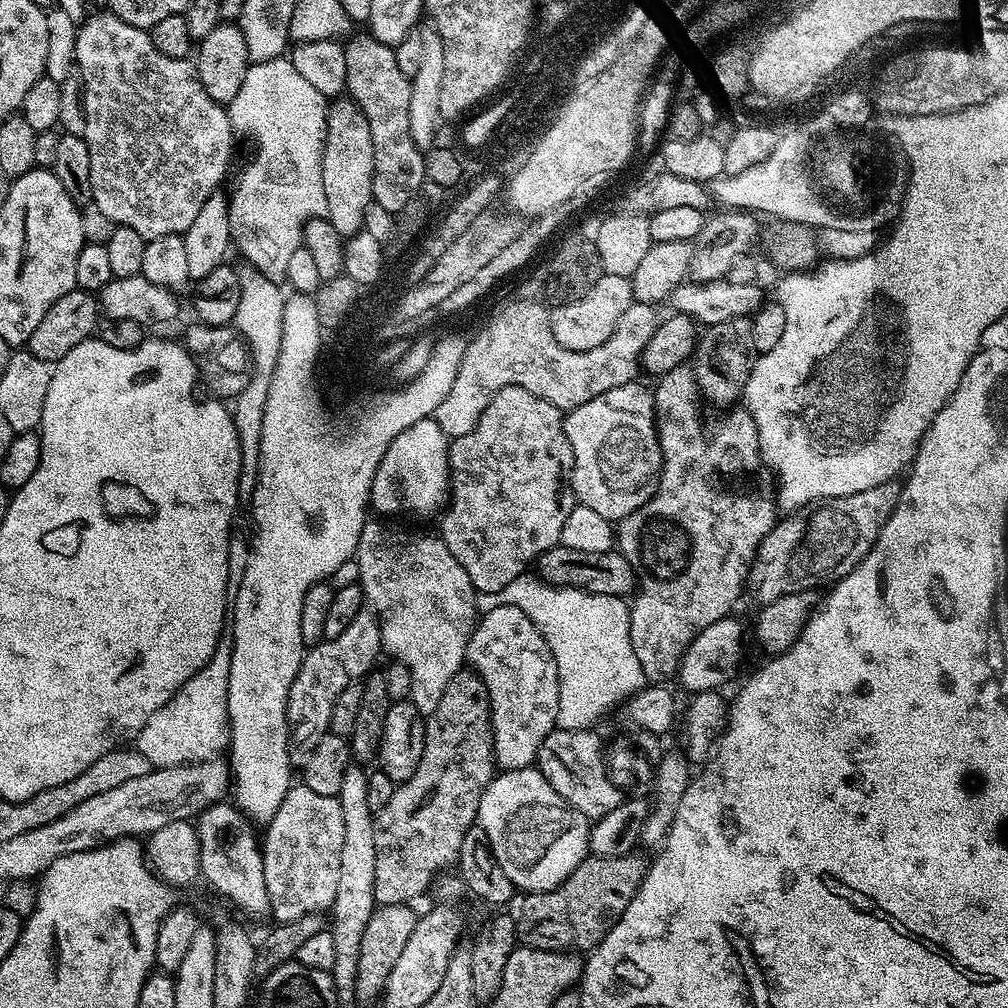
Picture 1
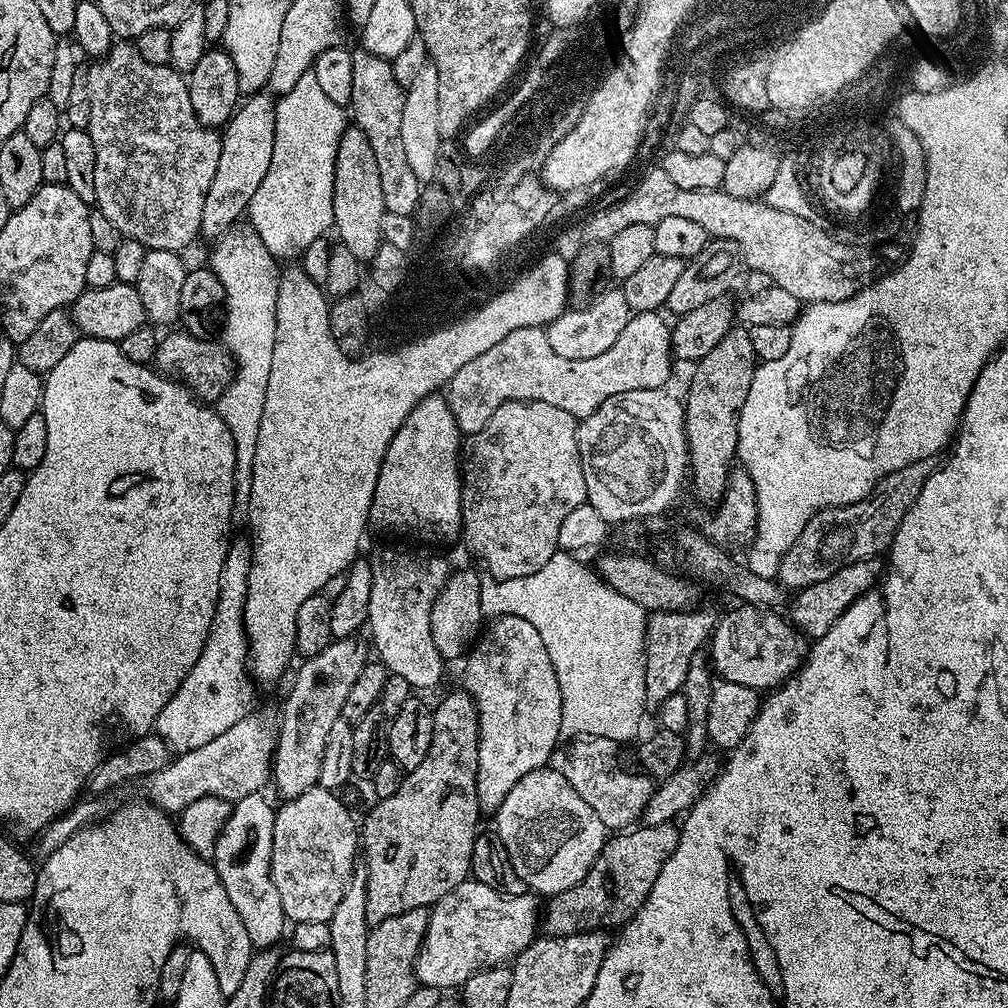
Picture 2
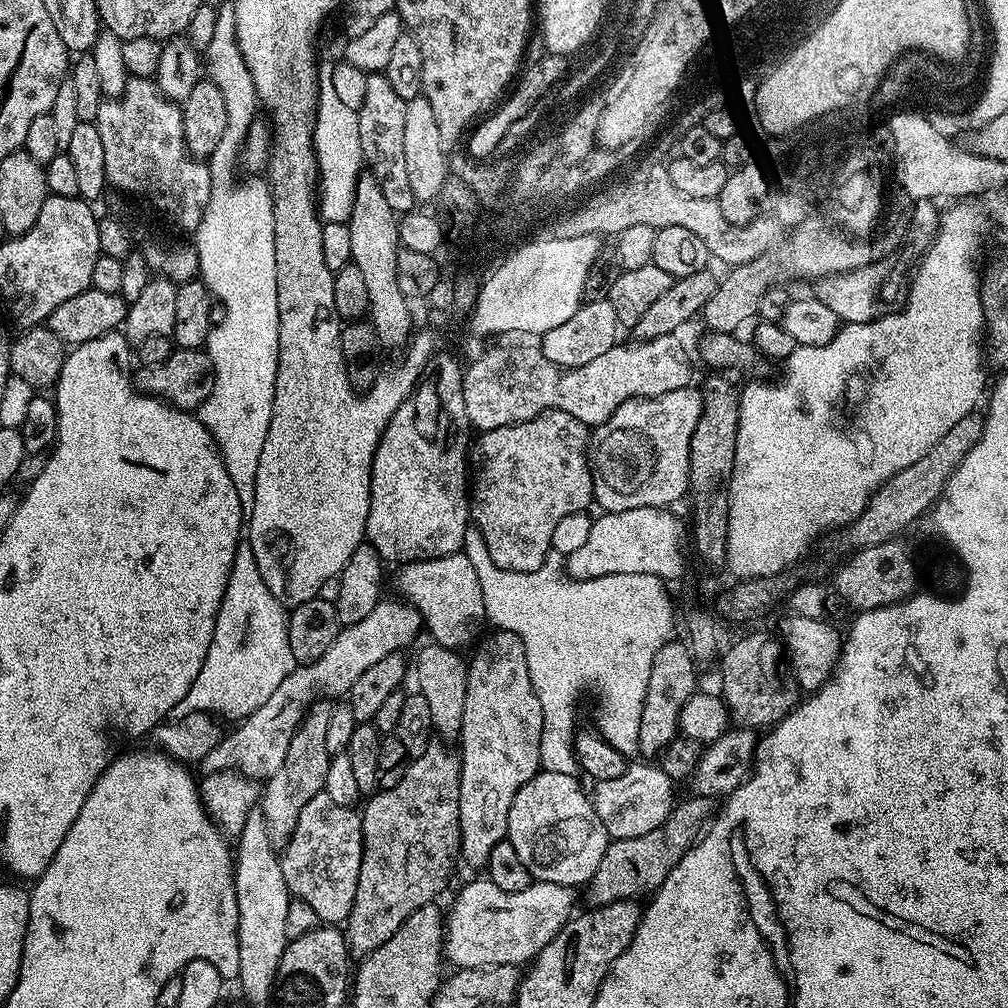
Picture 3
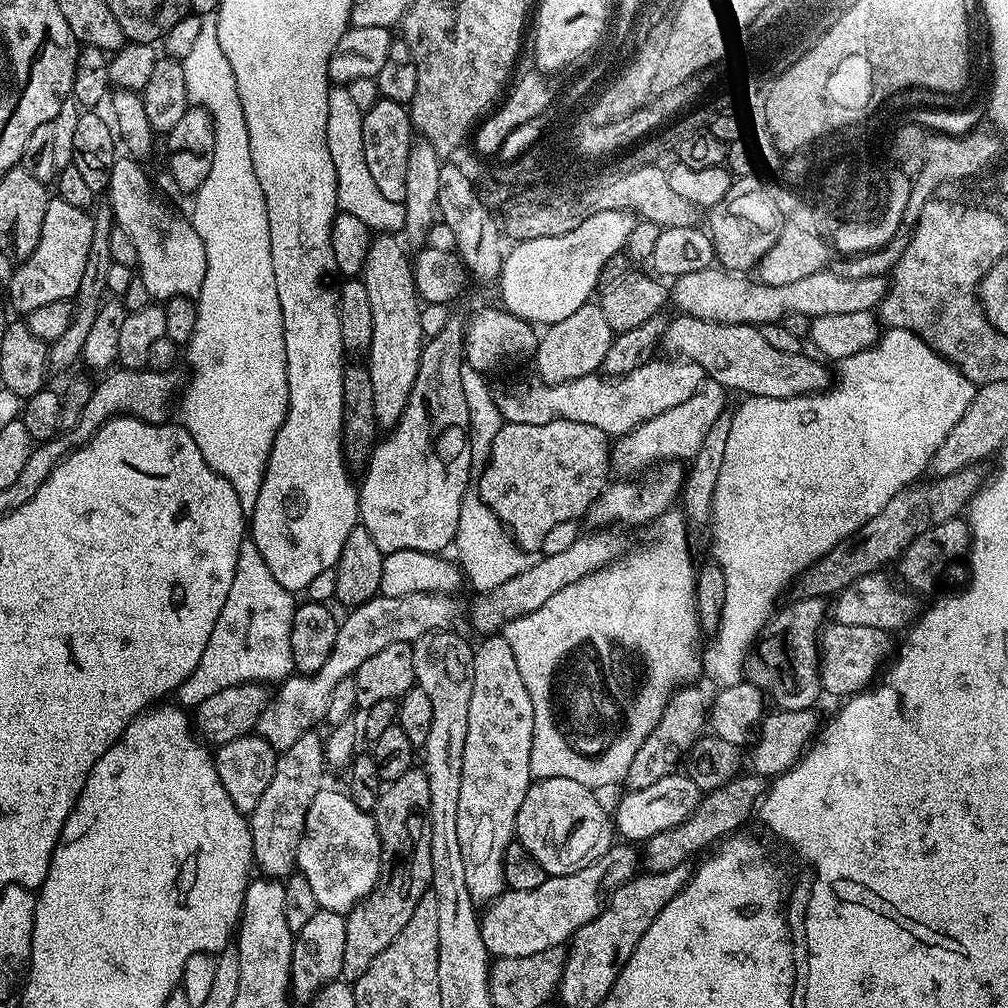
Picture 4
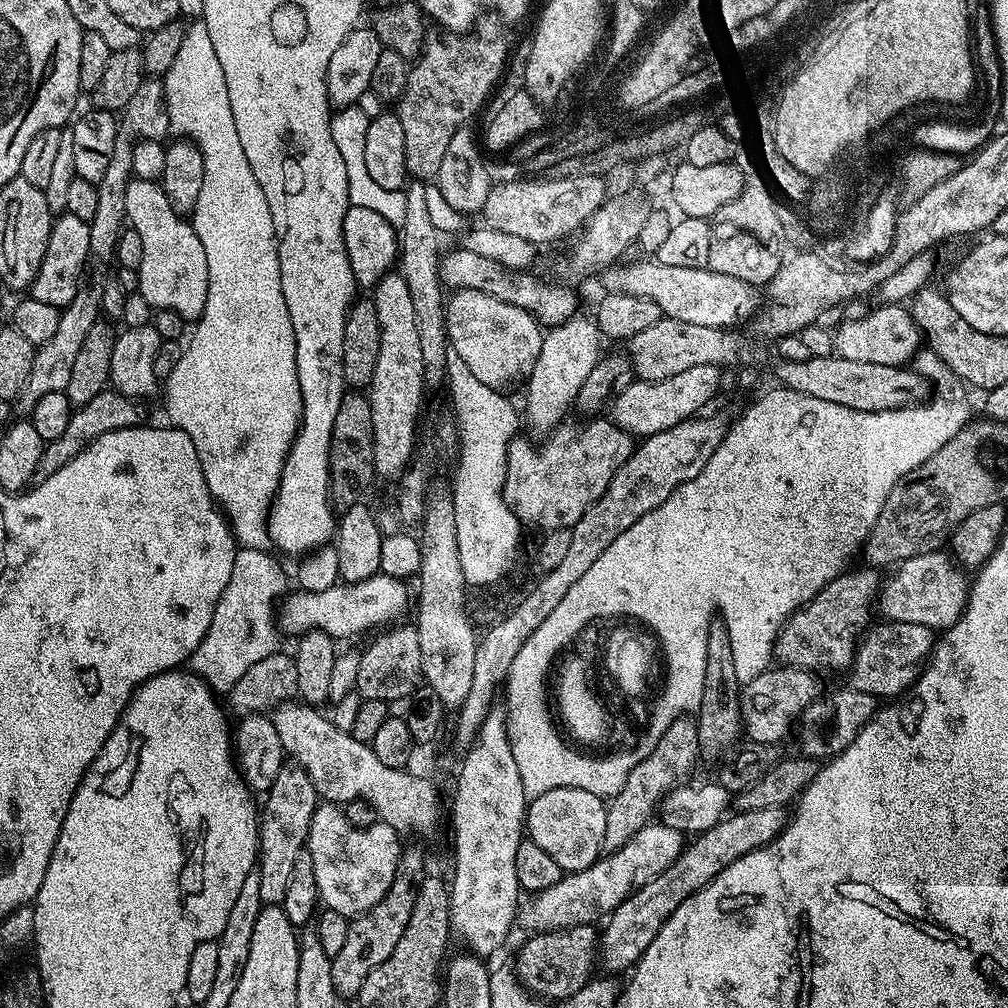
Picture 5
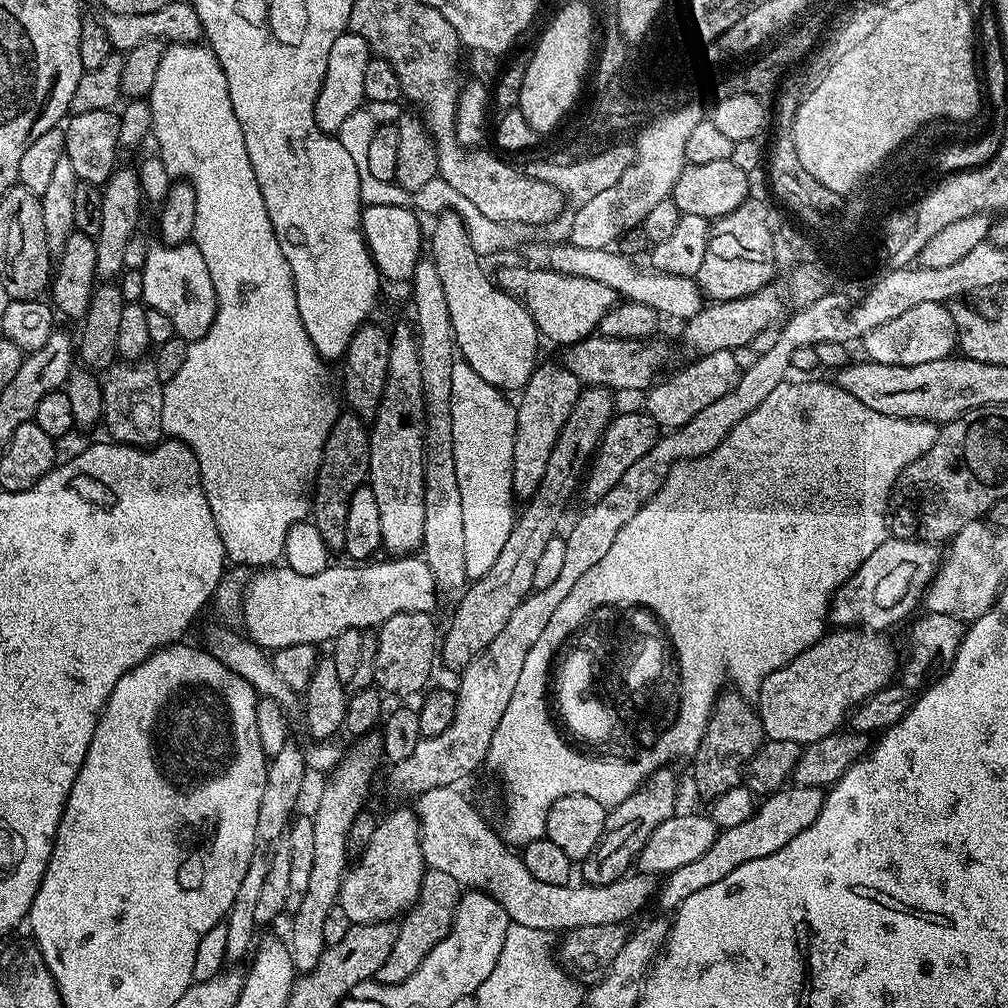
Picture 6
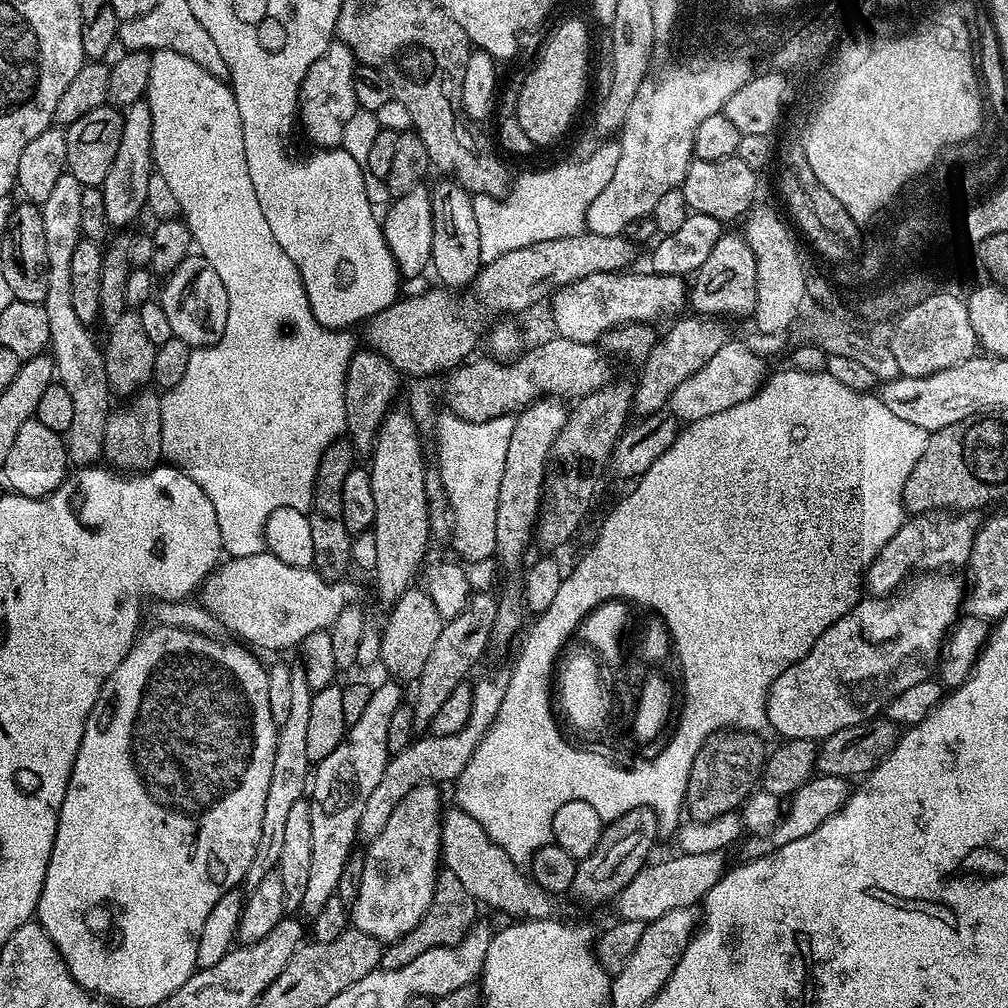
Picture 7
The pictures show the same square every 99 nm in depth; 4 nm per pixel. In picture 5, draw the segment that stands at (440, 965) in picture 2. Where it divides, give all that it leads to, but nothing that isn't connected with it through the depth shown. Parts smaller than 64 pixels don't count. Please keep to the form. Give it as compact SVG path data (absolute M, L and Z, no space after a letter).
M650 822L617 851L603 855L586 870L567 873L554 886L535 893L530 902L523 901L517 909L517 923L532 934L572 928L574 925L593 925L600 914L610 914L631 893L672 865L685 843L685 833L659 822Z

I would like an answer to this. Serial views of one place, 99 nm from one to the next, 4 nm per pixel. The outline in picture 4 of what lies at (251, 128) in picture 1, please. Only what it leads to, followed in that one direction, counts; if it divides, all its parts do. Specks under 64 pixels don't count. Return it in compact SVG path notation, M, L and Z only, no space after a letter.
M336 86L328 93L328 145L330 158L334 158L336 167L336 207L341 212L349 212L360 218L369 230L380 234L396 234L406 222L406 210L403 204L389 202L379 192L374 177L366 166L366 154L362 150L362 118L364 113L358 110L351 100L347 87Z

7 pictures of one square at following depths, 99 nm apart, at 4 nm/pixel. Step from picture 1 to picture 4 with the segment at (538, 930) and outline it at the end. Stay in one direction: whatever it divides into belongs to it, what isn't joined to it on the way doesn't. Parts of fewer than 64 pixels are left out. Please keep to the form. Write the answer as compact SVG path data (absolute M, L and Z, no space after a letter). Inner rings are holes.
M740 774L736 779L726 783L720 789L701 795L700 805L693 810L690 818L662 834L654 834L642 844L642 864L649 872L674 870L674 866L688 864L695 852L703 848L711 849L721 838L739 833L748 819L757 815L760 801L768 791L770 784L765 777L755 774ZM720 836L720 837L719 837ZM717 839L717 840L716 840ZM716 840L716 841L715 841ZM714 843L712 846L711 844Z

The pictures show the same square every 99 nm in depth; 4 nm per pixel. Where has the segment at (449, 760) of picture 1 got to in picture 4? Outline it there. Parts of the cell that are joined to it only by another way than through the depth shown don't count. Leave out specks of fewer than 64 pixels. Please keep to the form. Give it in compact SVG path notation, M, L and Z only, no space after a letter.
M413 766L402 778L391 781L381 791L376 803L375 818L380 835L380 873L376 879L376 885L366 899L352 907L346 916L346 951L342 953L341 977L345 981L355 982L362 974L366 974L366 966L398 938L402 926L414 914L414 906L422 902L424 896L429 895L432 882L432 871L430 870L430 782L426 774L416 766Z

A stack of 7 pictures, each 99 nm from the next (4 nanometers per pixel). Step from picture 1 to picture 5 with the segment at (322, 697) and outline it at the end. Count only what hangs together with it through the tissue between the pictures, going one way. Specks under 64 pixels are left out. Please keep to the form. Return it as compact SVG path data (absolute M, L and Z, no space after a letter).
M285 762L278 770L278 776L268 788L263 800L258 812L258 894L261 905L280 906L283 905L286 890L290 886L290 873L294 870L294 862L298 859L298 854L305 851L318 797L314 790L314 782L310 782L310 774L306 774L304 767L295 762Z

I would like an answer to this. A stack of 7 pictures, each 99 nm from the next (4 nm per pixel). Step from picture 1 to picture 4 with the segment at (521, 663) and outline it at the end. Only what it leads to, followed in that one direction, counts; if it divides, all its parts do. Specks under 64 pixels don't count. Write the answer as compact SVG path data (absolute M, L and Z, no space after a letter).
M488 634L479 645L475 645L472 653L472 693L470 694L470 718L466 718L466 751L462 753L462 787L458 794L458 846L462 846L462 863L466 869L466 890L470 890L473 901L491 902L497 896L503 895L504 871L502 858L506 854L506 846L514 843L516 834L516 819L522 806L522 798L526 798L526 790L534 782L530 770L530 746L534 746L534 702L530 698L530 690L526 690L526 682L522 682L522 674L518 674L518 652L504 634Z

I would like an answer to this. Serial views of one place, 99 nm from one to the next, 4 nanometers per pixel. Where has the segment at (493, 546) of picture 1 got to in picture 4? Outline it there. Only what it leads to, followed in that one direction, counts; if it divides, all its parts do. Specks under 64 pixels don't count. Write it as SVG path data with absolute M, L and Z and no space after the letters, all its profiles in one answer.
M555 420L538 426L529 424L509 424L505 422L494 437L488 459L482 465L478 494L482 502L490 508L509 536L521 548L539 550L542 538L554 526L571 520L579 521L587 514L588 507L595 502L601 492L610 484L610 437L598 426L586 426L582 422Z

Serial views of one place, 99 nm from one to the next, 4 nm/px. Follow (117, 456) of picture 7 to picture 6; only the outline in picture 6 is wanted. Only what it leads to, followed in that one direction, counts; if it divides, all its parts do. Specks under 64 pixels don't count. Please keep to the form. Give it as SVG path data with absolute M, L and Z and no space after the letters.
M116 362L103 373L102 387L104 389L104 414L102 417L102 424L103 427L108 427L108 432L112 435L109 437L111 437L115 443L128 444L132 448L151 448L159 444L161 440L165 439L164 427L162 426L162 398L164 397L164 386L165 381L158 378L158 370L156 369L155 363L152 362Z

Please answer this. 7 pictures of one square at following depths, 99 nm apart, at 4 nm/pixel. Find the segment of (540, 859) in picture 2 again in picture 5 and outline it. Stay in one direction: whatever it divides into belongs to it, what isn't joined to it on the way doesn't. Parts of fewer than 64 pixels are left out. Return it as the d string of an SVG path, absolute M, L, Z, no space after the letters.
M559 788L546 790L546 794L531 797L526 808L527 839L538 842L554 862L566 874L586 870L604 852L606 838L605 801L581 788Z

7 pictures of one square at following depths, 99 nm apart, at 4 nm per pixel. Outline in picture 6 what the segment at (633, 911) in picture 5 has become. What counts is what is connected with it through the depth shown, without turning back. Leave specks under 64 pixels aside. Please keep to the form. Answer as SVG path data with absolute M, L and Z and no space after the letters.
M801 784L783 786L772 795L765 795L757 803L756 811L750 814L750 818L746 818L746 822L720 830L706 854L695 859L694 862L679 866L663 877L658 888L658 900L660 896L661 906L675 910L682 902L686 902L686 898L690 898L690 894L698 894L698 890L706 890L706 886L714 886L714 882L722 882L722 878L726 878L730 870L754 858L766 858L782 850L782 846L790 842L790 838L798 838L802 830L814 826L818 814L822 814L825 795L824 788Z

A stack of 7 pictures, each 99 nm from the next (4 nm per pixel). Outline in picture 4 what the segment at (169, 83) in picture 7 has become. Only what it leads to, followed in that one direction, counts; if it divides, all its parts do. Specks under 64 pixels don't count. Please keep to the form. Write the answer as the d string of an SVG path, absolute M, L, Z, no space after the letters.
M215 15L201 16L202 30L198 30L198 38L194 38L194 46L190 46L190 54L182 62L182 74L186 74L186 94L189 105L204 108L212 116L214 122L214 166L210 166L210 174L206 174L206 182L194 193L196 205L190 211L190 219L194 230L198 230L198 238L202 238L202 246L206 248L206 278L202 282L196 300L198 322L194 322L194 334L186 346L186 364L192 367L192 381L187 381L182 392L182 427L194 438L202 458L206 458L206 466L214 470L230 486L234 486L234 494L238 494L238 502L242 502L245 513L251 514L254 502L258 502L258 490L262 486L262 478L266 470L266 462L270 458L270 450L274 446L274 438L284 424L288 409L288 383L286 382L286 338L282 326L282 306L278 302L278 286L274 286L274 262L270 262L270 226L268 225L268 207L262 194L262 186L258 186L258 178L254 174L254 162L250 162L250 134L246 134L246 114L242 114L242 98L238 98L238 82L234 82L234 70L230 70L230 62L226 62L226 54L222 54L222 46L218 42L218 26Z

